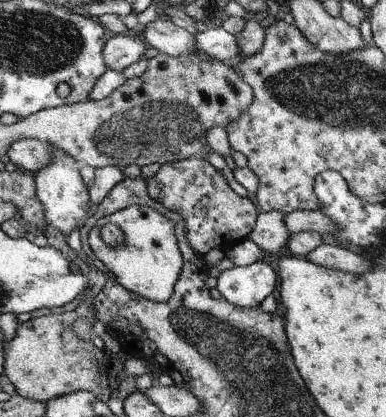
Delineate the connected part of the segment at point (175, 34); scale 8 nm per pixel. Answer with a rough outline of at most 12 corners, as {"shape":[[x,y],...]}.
{"shape":[[172,20],[148,22],[143,36],[160,54],[198,54],[194,34]]}

